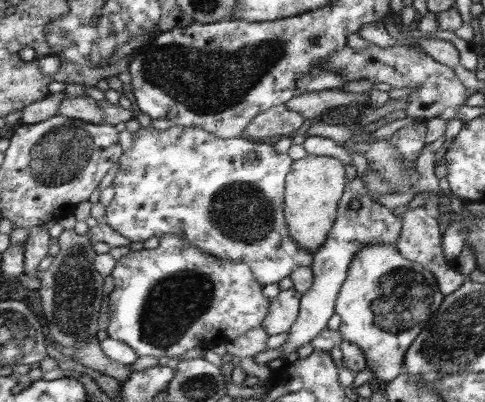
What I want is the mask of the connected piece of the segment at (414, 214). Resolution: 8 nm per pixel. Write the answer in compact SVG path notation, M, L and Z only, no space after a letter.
M422 206L407 210L402 214L401 219L403 227L400 238L395 243L398 252L405 259L412 261L412 263L420 263L426 271L432 272L436 276L439 290L444 296L454 293L467 279L462 273L458 273L451 263L446 262L441 244L443 237L440 234L440 223L437 218Z

